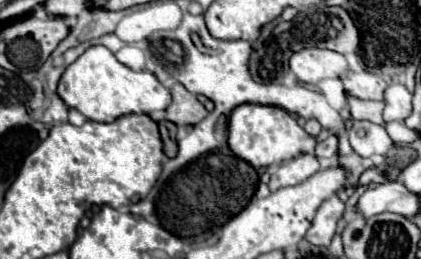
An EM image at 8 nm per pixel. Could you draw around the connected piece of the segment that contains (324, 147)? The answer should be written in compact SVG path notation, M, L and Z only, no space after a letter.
M329 136L323 142L315 146L315 156L321 158L333 158L337 154L337 136Z

